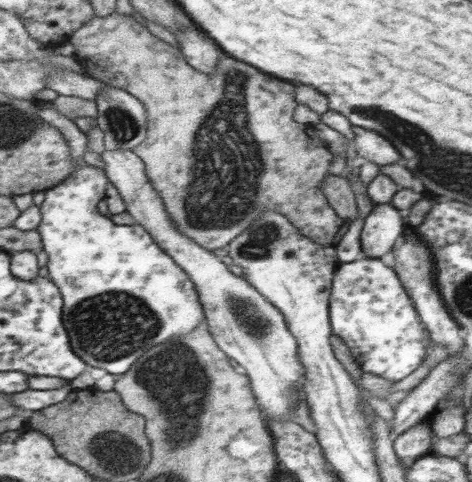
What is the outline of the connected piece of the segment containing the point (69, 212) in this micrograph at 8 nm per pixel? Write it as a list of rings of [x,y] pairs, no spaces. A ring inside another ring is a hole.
[[[50,102],[34,103],[39,117],[64,134],[70,147],[71,159],[75,162],[75,172],[44,191],[44,198],[39,206],[41,222],[35,231],[43,252],[47,255],[48,276],[61,292],[64,301],[61,322],[75,356],[85,361],[87,366],[103,369],[111,375],[122,375],[129,371],[135,358],[139,358],[147,348],[163,342],[173,334],[183,336],[199,326],[200,322],[206,324],[206,314],[198,300],[198,290],[189,276],[174,264],[171,256],[167,258],[167,254],[155,246],[155,242],[141,226],[113,226],[113,222],[109,222],[95,210],[95,204],[99,202],[99,198],[103,198],[105,184],[109,181],[105,178],[106,173],[97,170],[97,167],[79,164],[79,156],[85,148],[85,134],[77,129],[73,120],[55,111]]]

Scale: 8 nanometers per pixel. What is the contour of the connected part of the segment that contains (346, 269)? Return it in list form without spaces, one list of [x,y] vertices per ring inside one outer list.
[[[362,258],[340,264],[330,288],[330,324],[363,373],[374,373],[397,382],[413,372],[432,345],[421,321],[397,276],[383,262]]]

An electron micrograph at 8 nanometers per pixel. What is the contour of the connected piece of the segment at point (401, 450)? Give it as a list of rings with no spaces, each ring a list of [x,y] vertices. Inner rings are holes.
[[[422,420],[407,428],[392,441],[394,454],[397,458],[421,459],[430,453],[430,445],[433,442],[430,424]]]

